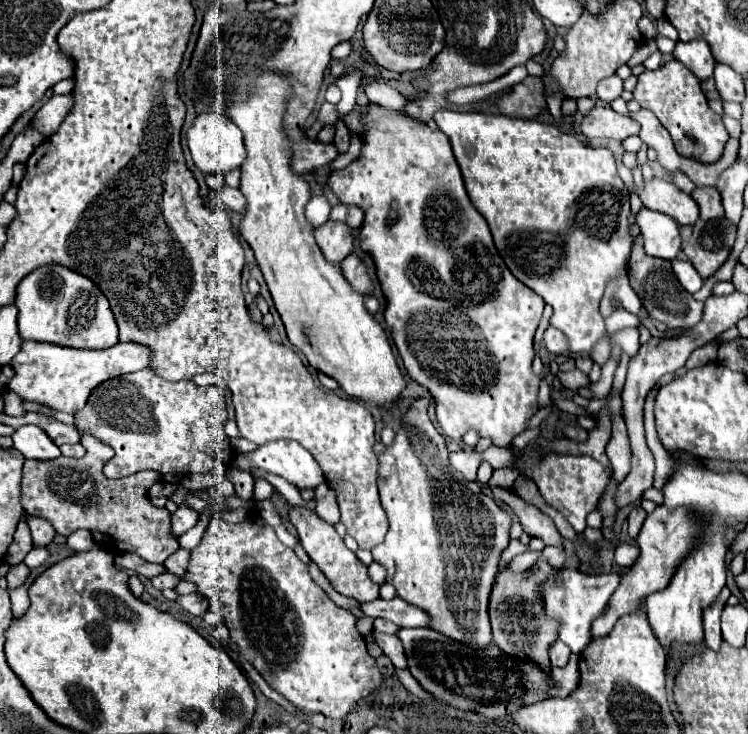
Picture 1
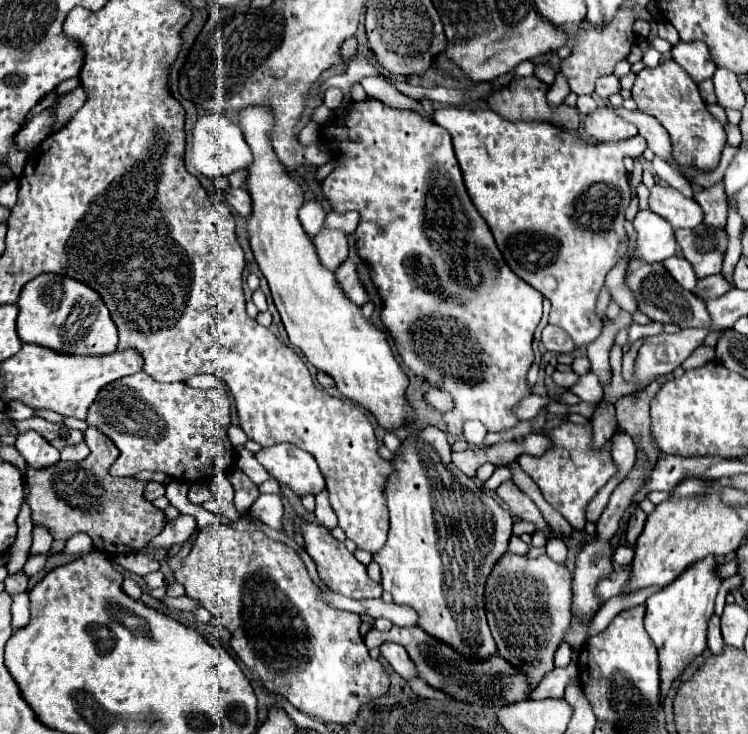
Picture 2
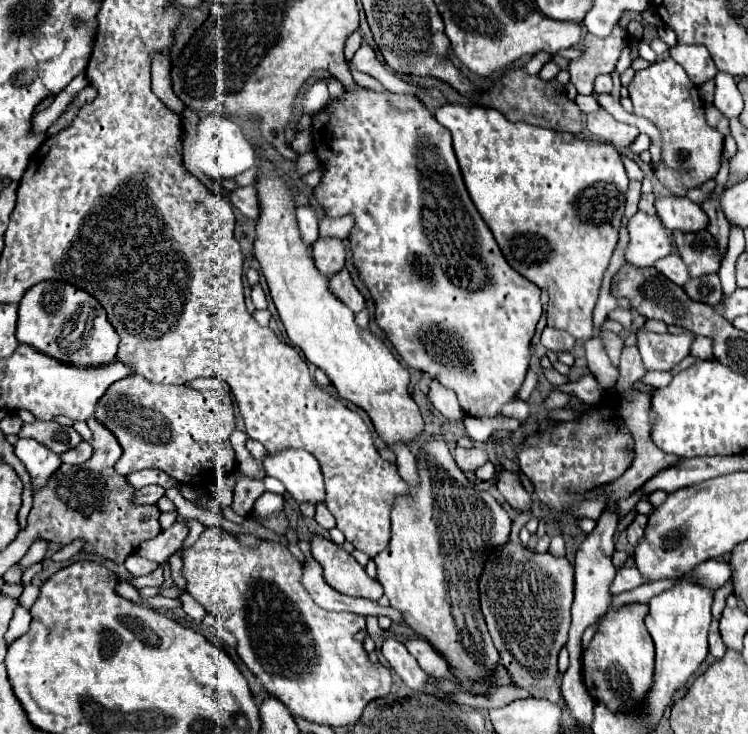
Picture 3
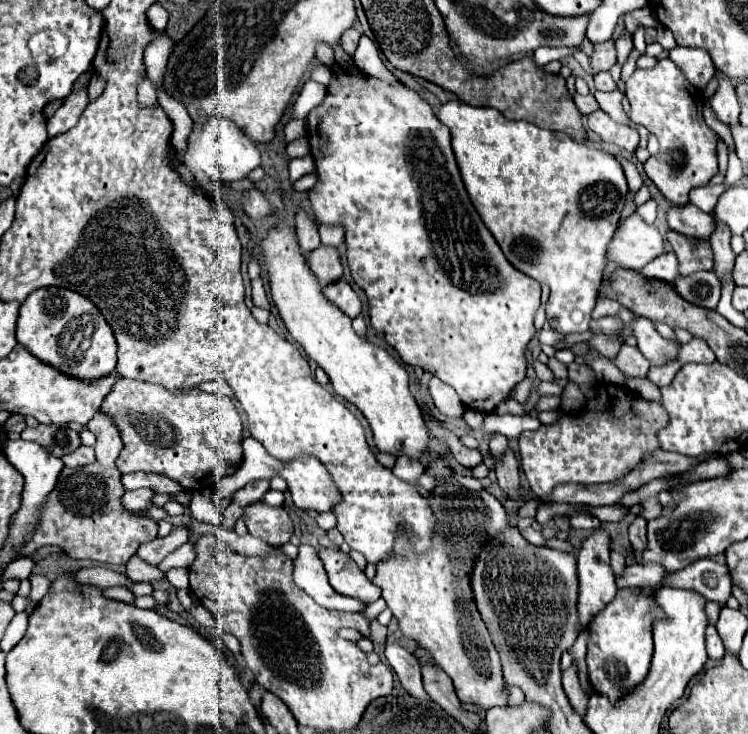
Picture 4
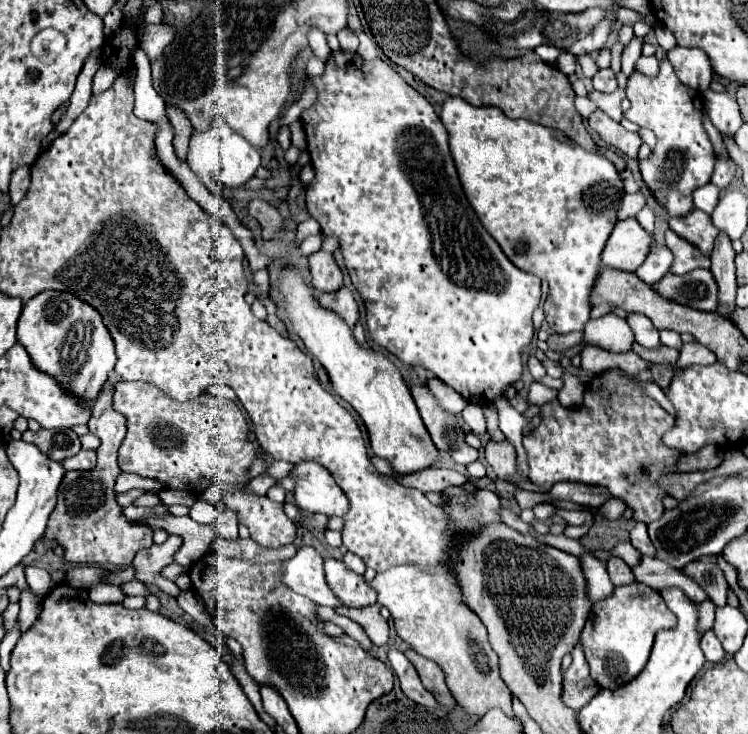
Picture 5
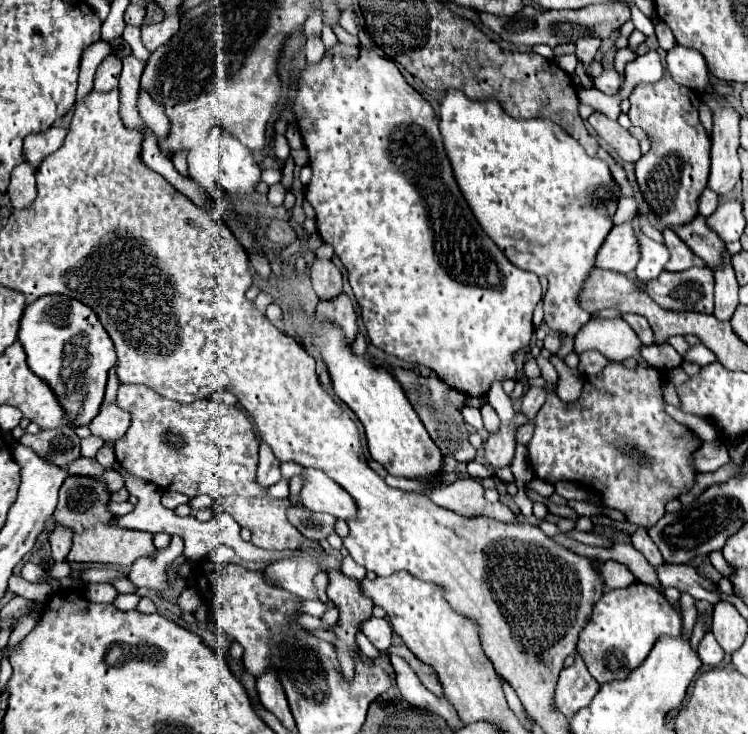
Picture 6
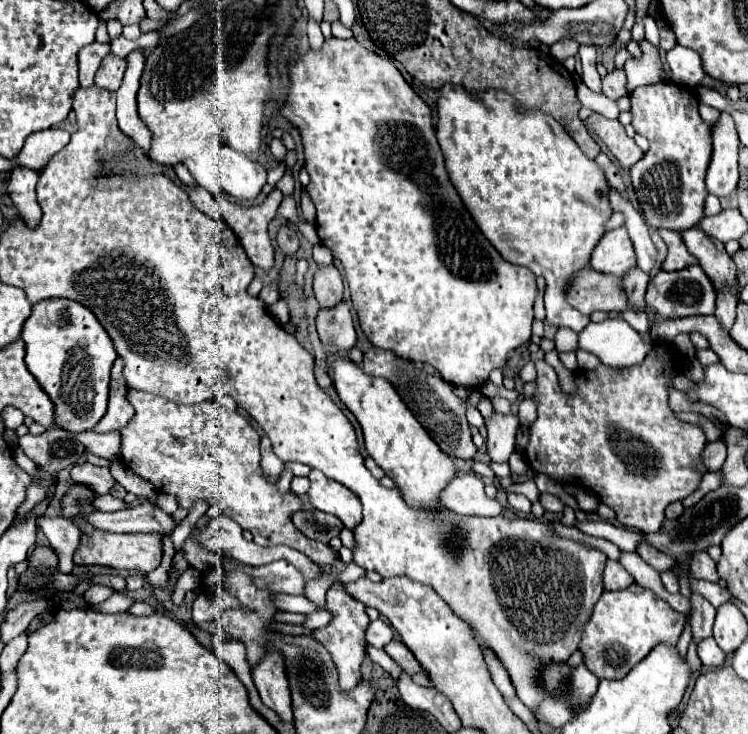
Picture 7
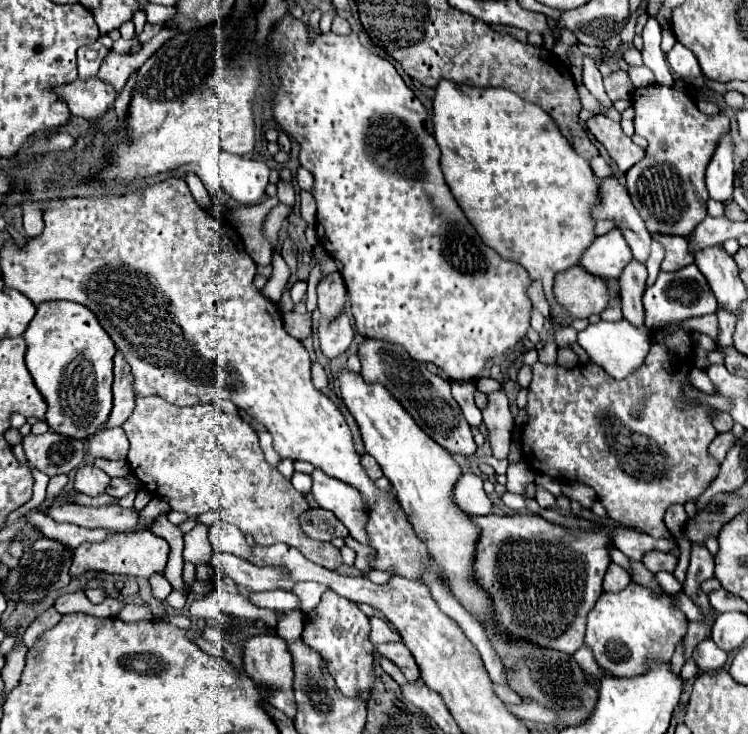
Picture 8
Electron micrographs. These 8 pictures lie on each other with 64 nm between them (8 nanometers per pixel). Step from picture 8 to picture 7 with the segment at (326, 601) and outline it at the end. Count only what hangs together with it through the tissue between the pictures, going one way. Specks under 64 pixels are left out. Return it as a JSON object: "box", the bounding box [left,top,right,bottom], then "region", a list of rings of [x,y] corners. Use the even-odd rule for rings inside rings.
{"box":[312,584,370,690],"region":[[[334,584],[328,594],[326,594],[326,606],[324,606],[330,614],[332,620],[328,626],[312,630],[312,638],[316,642],[320,642],[332,656],[334,666],[338,670],[338,682],[342,690],[352,690],[354,686],[358,686],[364,678],[362,678],[362,662],[366,658],[366,628],[370,624],[370,618],[366,614],[366,606],[360,604],[358,600],[354,600],[352,596],[348,596],[344,592],[344,588],[340,584]]]}

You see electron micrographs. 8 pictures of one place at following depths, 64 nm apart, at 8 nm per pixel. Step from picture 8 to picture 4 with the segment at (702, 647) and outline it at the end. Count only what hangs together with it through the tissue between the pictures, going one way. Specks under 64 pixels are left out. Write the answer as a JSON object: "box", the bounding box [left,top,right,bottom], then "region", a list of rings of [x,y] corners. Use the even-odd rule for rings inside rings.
{"box":[706,626,726,660],"region":[[[714,626],[706,628],[706,650],[708,650],[708,658],[712,658],[712,660],[720,660],[724,656],[724,652],[726,652]]]}

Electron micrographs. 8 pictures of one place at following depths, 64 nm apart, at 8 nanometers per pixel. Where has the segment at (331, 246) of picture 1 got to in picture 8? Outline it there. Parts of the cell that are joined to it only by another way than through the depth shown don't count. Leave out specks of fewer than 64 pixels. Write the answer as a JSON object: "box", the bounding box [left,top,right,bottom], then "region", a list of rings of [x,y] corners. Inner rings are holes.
{"box":[318,272,346,320],"region":[[[338,272],[328,274],[318,284],[318,310],[326,320],[336,320],[346,304],[346,286]]]}

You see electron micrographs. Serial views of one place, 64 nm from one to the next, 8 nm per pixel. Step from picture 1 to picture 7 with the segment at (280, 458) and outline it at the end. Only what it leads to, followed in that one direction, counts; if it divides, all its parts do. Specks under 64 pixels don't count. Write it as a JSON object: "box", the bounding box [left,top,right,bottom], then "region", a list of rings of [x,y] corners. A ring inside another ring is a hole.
{"box":[308,470,362,532],"region":[[[312,470],[308,478],[312,482],[308,490],[312,506],[338,516],[342,524],[354,532],[354,528],[362,520],[362,504],[358,496],[336,480],[326,478],[320,470]]]}

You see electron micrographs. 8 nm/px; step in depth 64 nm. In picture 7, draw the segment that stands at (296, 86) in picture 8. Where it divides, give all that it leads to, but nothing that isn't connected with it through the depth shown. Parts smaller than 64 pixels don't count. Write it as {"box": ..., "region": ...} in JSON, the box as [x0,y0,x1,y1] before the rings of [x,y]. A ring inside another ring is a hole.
{"box":[280,38,536,388],"region":[[[328,38],[324,40],[320,50],[308,50],[304,56],[292,56],[288,62],[290,76],[290,92],[280,110],[280,114],[300,132],[304,146],[304,168],[310,174],[310,184],[306,186],[314,206],[316,206],[316,232],[320,242],[332,250],[334,258],[338,258],[344,266],[344,276],[350,286],[350,296],[354,310],[358,314],[358,322],[368,340],[384,350],[394,350],[398,356],[404,356],[414,362],[432,364],[446,382],[452,386],[478,388],[494,368],[504,368],[506,354],[516,346],[524,344],[532,336],[532,304],[536,298],[536,276],[524,266],[514,266],[500,258],[496,248],[484,238],[468,210],[464,208],[458,192],[450,184],[444,168],[444,158],[436,140],[436,132],[432,126],[432,112],[424,104],[424,100],[406,84],[398,68],[390,58],[382,58],[376,52],[366,50],[358,44],[356,38]]]}

